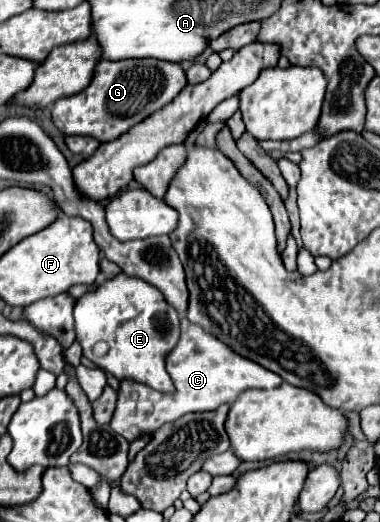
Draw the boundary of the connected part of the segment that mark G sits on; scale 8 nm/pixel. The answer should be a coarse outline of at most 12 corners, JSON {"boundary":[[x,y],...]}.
{"boundary":[[101,60],[53,104],[63,134],[119,138],[187,84],[181,64]]}

